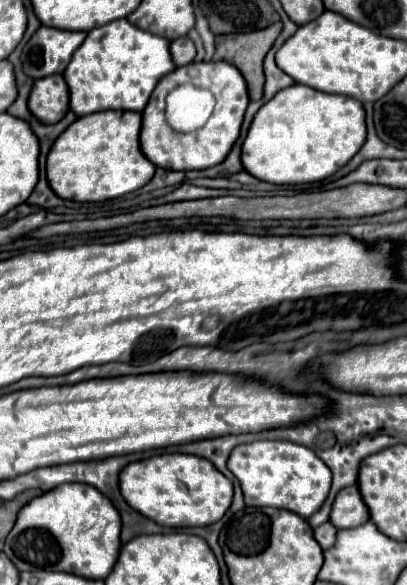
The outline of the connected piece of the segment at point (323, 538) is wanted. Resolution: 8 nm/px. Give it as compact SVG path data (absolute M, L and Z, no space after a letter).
M331 522L315 528L315 540L319 542L319 546L323 550L327 550L327 548L331 548L331 544L335 544L335 534L337 534L337 528Z

